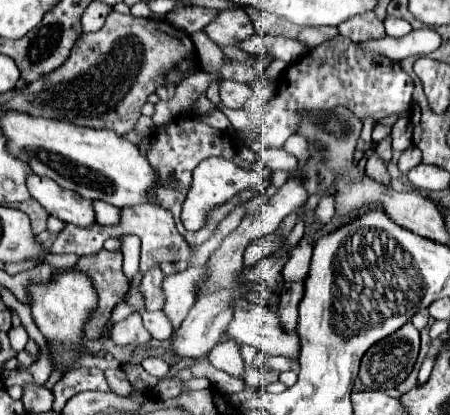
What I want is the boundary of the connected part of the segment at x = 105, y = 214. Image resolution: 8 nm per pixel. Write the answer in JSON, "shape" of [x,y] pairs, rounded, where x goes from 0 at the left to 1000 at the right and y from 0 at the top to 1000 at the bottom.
{"shape":[[[204,482],[204,496],[209,496],[209,511],[213,511],[213,535],[218,540],[253,540],[262,535],[267,525],[267,506],[258,496],[244,496],[240,487],[227,487],[227,482]]]}

